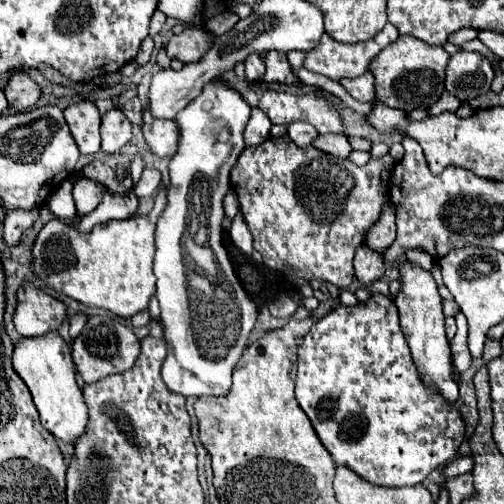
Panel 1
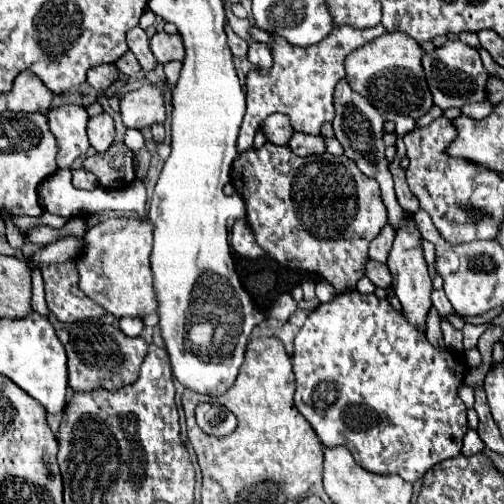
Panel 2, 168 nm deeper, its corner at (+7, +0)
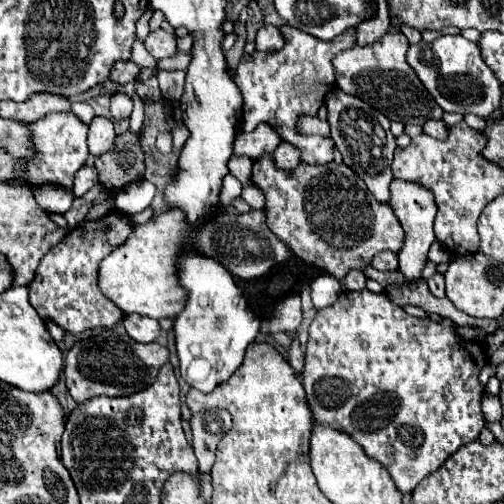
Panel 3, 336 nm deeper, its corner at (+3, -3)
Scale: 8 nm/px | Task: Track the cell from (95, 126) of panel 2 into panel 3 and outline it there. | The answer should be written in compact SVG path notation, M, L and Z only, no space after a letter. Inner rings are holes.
M93 118L93 122L89 124L89 136L87 136L87 146L89 152L93 156L101 156L105 154L115 138L115 130L113 130L113 122L109 118Z

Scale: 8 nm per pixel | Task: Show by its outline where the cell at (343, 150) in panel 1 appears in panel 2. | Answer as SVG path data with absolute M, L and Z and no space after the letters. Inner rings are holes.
M293 133L291 141L289 141L289 147L293 149L295 155L301 155L301 157L319 155L319 153L327 151L325 139L321 135L313 137L313 135L305 135L305 133Z

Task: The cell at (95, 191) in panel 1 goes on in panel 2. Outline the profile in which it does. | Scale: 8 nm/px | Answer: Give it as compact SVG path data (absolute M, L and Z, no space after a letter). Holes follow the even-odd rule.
M73 169L73 185L77 189L95 189L99 183L97 177L93 177L93 173L85 169Z

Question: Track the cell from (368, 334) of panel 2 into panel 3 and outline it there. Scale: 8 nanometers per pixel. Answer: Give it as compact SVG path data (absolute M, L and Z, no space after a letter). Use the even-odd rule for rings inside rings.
M367 288L359 290L359 292L341 292L337 302L329 308L323 308L317 312L311 328L309 328L309 344L307 344L307 352L305 352L305 370L303 370L303 388L307 394L307 404L313 412L313 418L319 424L329 424L333 428L339 428L343 432L347 432L357 444L361 444L361 448L365 450L365 454L377 462L383 464L383 468L389 472L391 480L397 484L397 490L405 496L409 492L413 492L413 488L431 472L435 472L453 452L457 452L457 448L461 448L463 444L469 444L473 440L479 438L479 432L485 428L485 418L481 412L481 398L485 394L481 382L479 382L479 372L483 370L483 366L489 362L487 352L481 344L465 340L457 334L457 324L441 318L439 322L429 320L429 318L415 318L409 316L399 304L395 304L389 294L385 292L371 292Z

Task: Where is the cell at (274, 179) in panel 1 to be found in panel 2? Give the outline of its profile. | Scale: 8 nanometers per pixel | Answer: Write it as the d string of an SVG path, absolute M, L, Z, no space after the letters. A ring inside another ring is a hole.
M265 143L261 149L249 149L235 159L231 183L245 201L247 223L257 245L265 251L267 257L283 267L317 273L339 293L355 289L365 271L367 247L387 223L387 213L379 197L377 181L365 177L345 155L335 157L331 153L323 153L299 157L293 155L287 145L277 147L273 143Z

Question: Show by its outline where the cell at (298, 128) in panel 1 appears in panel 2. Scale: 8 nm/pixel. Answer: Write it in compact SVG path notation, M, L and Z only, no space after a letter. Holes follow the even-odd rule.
M277 113L277 115L271 115L269 119L265 119L265 123L261 125L263 133L267 135L267 139L275 145L287 145L291 135L293 135L293 127L291 127L291 121L289 117Z

